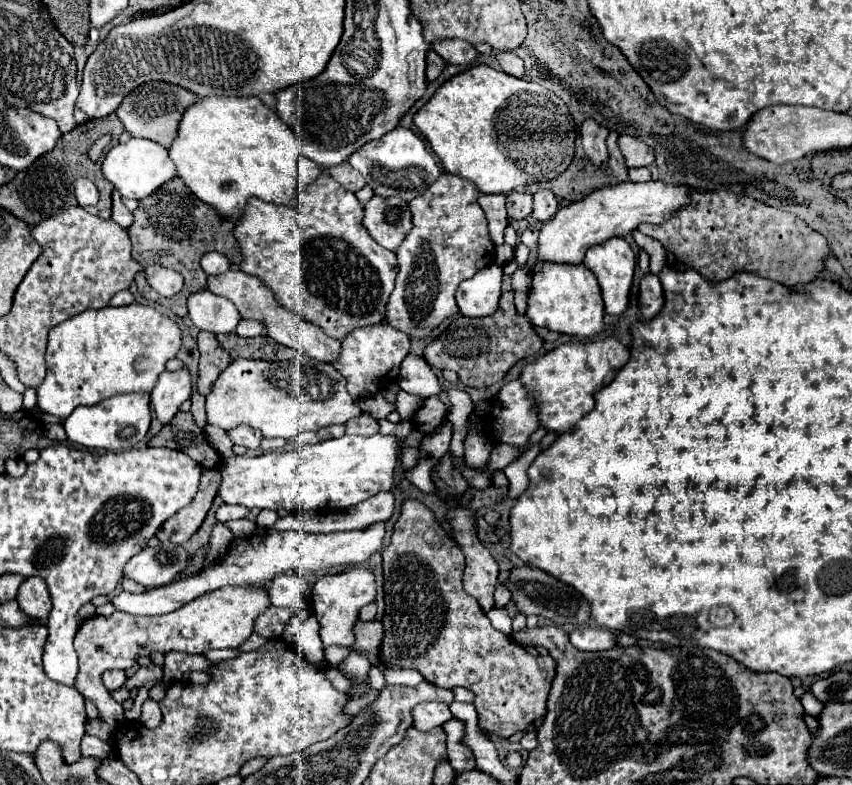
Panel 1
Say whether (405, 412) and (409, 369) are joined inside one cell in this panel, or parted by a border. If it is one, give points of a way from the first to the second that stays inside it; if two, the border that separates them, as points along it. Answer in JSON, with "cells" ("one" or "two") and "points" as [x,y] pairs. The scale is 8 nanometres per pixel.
{"cells":"two","points":[[401,390],[406,391],[411,395],[417,395],[417,397],[423,397],[423,399],[425,399]]}

